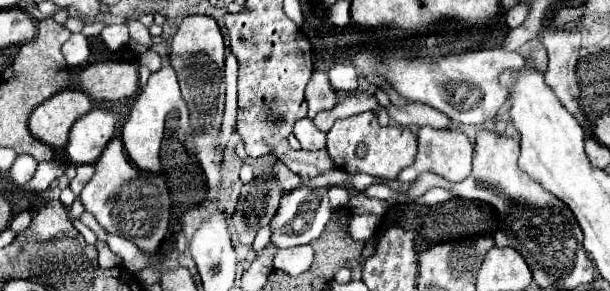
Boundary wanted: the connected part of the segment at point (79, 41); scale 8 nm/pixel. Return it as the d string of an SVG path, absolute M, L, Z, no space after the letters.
M73 33L63 43L63 55L65 55L69 67L81 65L89 57L89 43L87 43L87 39L81 33Z

